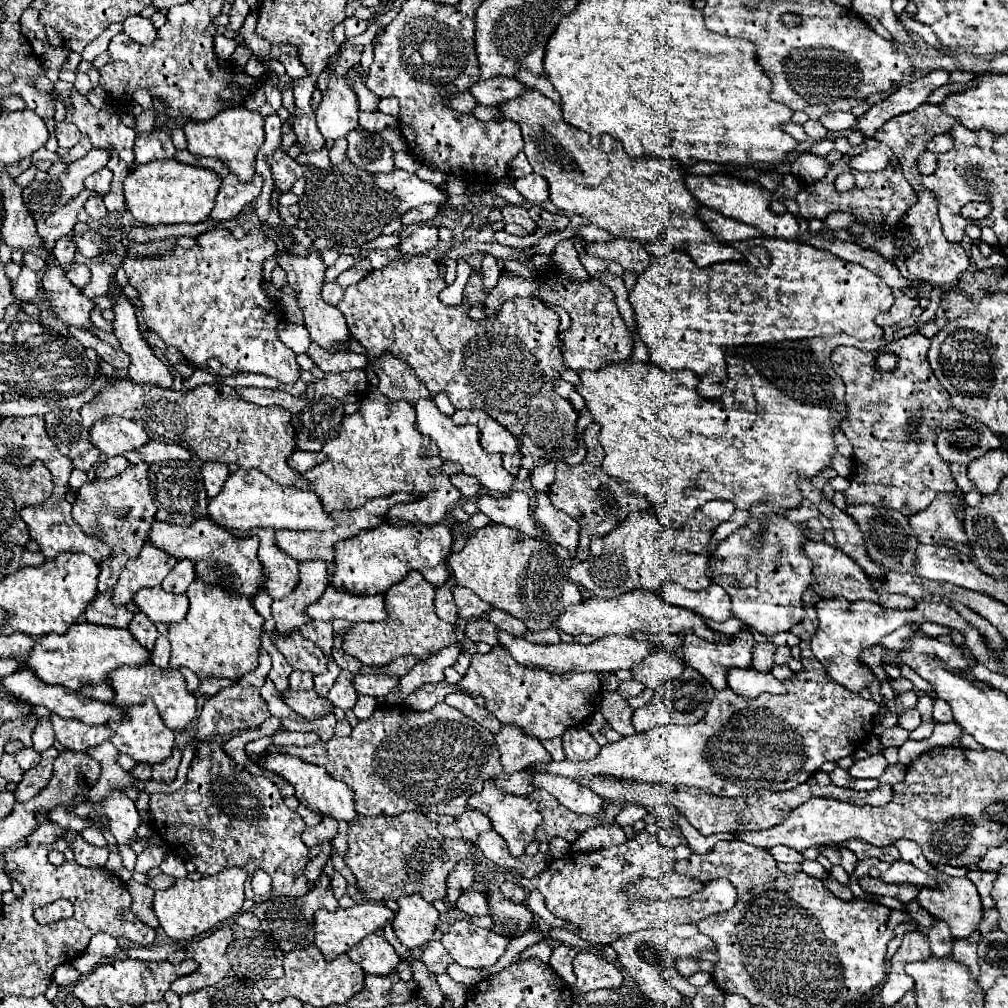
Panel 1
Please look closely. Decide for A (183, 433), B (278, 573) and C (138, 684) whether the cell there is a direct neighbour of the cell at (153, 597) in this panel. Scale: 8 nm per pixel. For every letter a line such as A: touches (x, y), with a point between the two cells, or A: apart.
A: apart
B: apart
C: apart

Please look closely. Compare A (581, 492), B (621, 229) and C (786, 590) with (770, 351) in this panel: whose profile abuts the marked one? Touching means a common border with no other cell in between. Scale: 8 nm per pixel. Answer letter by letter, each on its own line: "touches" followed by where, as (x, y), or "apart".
A: touches (611, 475)
B: apart
C: touches (767, 502)

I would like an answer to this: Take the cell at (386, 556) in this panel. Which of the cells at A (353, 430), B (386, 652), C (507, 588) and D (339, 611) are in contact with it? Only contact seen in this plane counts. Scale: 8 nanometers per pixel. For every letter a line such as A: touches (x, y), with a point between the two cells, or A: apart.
A: touches (426, 524)
B: touches (405, 577)
C: touches (447, 564)
D: touches (352, 592)

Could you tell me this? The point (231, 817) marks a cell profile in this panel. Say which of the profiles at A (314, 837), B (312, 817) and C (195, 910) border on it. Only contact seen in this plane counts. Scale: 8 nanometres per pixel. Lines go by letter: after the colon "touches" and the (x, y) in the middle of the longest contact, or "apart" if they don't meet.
A: touches (302, 840)
B: touches (301, 817)
C: touches (240, 869)

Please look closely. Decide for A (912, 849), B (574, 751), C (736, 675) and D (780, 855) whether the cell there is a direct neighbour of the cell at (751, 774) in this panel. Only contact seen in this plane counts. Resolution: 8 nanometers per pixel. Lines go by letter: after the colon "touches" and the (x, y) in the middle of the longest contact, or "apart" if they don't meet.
A: apart
B: touches (585, 759)
C: touches (758, 696)
D: apart

